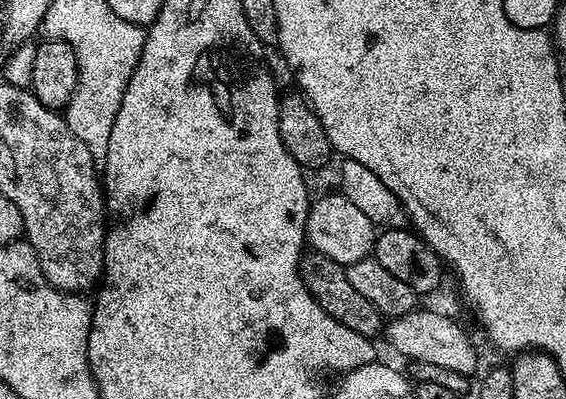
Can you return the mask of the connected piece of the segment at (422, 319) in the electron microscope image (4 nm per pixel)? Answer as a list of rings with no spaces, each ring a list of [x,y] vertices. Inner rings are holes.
[[[415,310],[393,317],[385,325],[384,336],[390,339],[391,346],[400,355],[407,356],[407,361],[432,362],[432,366],[445,366],[448,370],[456,370],[456,374],[473,377],[478,368],[478,352],[469,334],[452,317],[442,312],[422,311]]]

